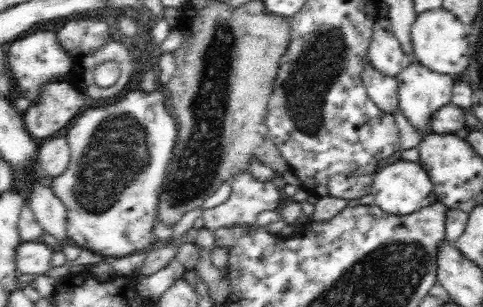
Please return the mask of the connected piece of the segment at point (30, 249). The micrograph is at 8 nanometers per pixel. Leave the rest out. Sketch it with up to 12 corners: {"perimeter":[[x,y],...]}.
{"perimeter":[[23,241],[17,247],[19,274],[47,275],[53,249]]}

